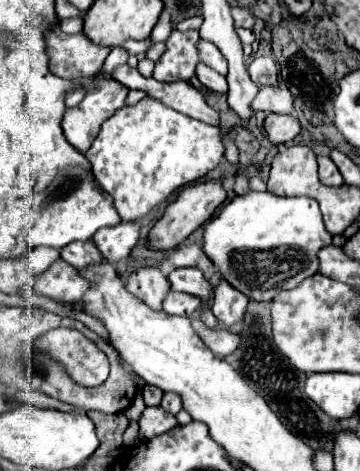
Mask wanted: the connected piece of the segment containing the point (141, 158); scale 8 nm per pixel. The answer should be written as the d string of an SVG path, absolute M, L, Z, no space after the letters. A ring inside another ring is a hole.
M144 97L134 107L118 109L110 119L102 123L98 137L92 147L86 151L88 161L92 163L92 173L96 181L102 185L106 193L114 197L114 205L122 217L122 221L136 221L148 215L158 203L166 201L176 189L190 185L202 177L206 177L214 165L220 163L224 153L220 129L198 119L192 119L184 113L178 113L152 97Z

